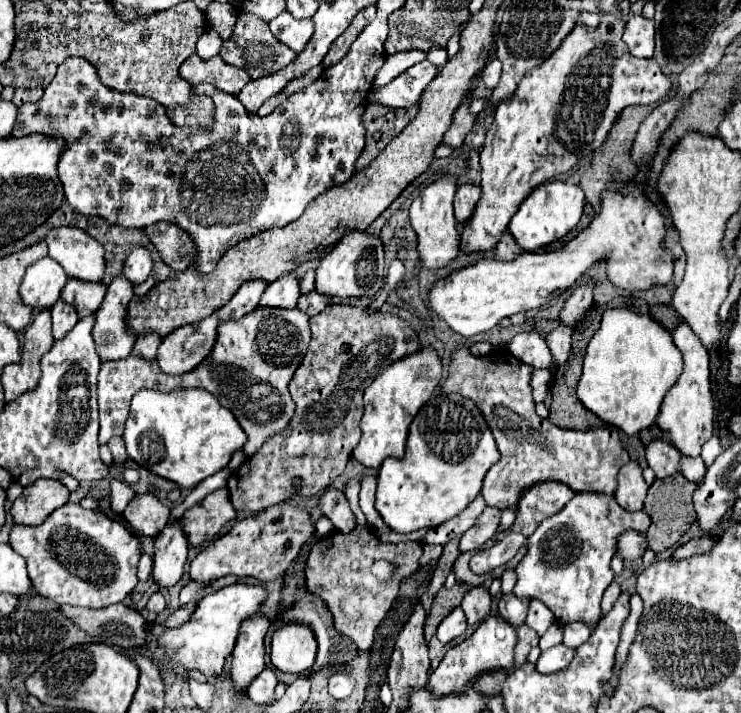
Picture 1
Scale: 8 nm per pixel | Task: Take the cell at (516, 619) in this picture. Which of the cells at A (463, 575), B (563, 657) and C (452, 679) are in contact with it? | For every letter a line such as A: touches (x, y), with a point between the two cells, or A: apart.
A: apart
B: apart
C: touches (505, 620)

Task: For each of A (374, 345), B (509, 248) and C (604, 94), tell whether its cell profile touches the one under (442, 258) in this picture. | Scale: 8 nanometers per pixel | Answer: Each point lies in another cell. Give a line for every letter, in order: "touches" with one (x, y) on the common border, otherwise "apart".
A: apart
B: apart
C: touches (459, 239)

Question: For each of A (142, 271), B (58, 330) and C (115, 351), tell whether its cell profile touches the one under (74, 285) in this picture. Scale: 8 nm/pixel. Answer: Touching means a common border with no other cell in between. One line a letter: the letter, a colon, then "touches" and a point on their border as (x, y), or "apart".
A: apart
B: touches (71, 305)
C: touches (102, 301)

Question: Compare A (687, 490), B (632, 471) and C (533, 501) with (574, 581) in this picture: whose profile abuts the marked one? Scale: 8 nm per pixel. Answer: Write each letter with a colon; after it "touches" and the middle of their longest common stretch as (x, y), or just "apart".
A: touches (650, 519)
B: touches (622, 507)
C: touches (551, 516)

